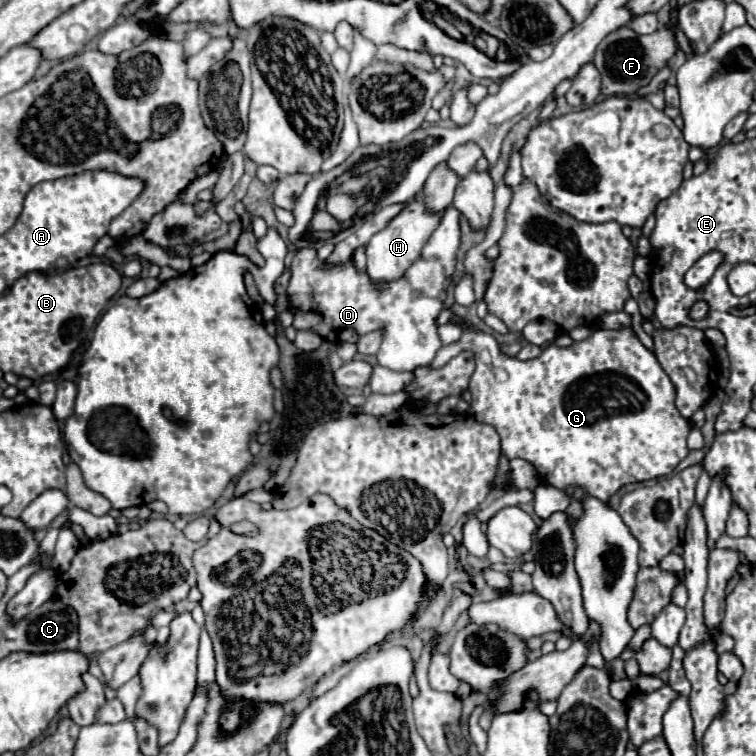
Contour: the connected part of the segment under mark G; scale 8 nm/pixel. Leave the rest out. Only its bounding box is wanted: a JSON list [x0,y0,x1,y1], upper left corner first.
[439,323,691,503]

